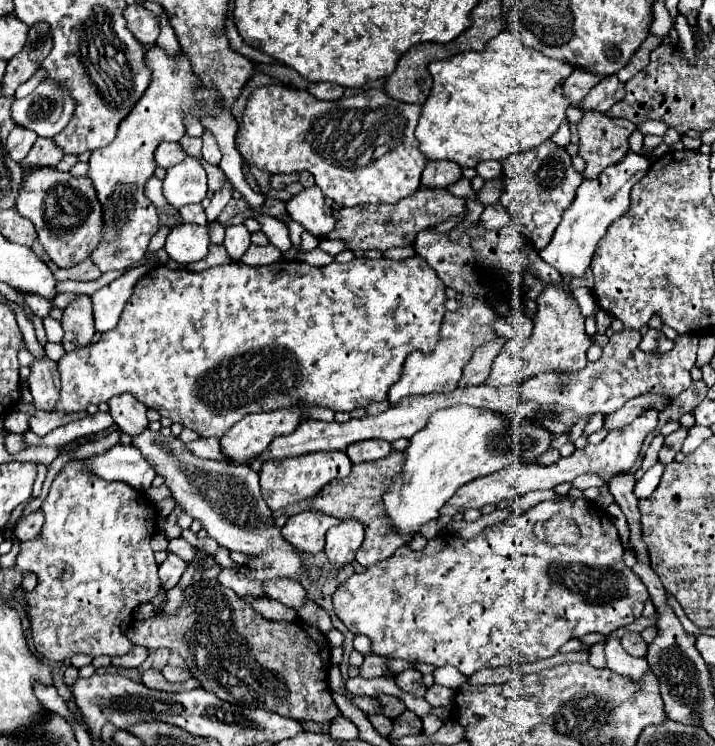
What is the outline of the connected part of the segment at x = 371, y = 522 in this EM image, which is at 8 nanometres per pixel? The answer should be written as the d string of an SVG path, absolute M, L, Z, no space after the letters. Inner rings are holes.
M393 450L387 458L383 460L373 460L373 462L363 462L355 464L351 474L339 482L331 482L331 486L325 486L315 498L313 498L313 510L317 512L327 512L329 516L335 516L339 520L359 520L365 528L365 540L363 546L357 550L355 560L361 566L371 566L375 562L387 560L397 548L407 544L407 534L401 534L391 528L391 522L387 518L385 506L383 506L383 490L393 484L393 478L403 470L405 462L405 452Z

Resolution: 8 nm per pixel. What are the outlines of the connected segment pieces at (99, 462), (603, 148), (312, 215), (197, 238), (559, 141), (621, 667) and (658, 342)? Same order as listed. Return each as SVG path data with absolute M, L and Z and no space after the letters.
M123 444L111 446L105 454L91 456L91 460L85 464L85 470L109 482L125 482L141 494L147 492L155 478L155 470L151 470L145 458L141 458L139 450Z
M583 112L583 120L577 126L579 130L579 156L585 160L583 178L597 178L607 166L621 162L629 150L629 136L637 130L637 126L629 120L607 118L599 112Z
M319 186L305 188L301 194L287 202L289 216L299 222L315 238L325 238L335 228L333 210L325 204L325 196Z
M181 224L171 230L165 242L165 250L177 264L197 262L207 256L209 248L209 226Z
M563 122L563 126L551 136L551 142L565 148L569 144L569 122Z
M611 638L605 646L605 660L607 660L607 668L613 670L619 676L631 678L633 682L639 682L643 678L643 674L649 670L647 660L645 658L633 658L629 656L621 642L617 638Z
M649 328L649 332L641 338L639 350L643 352L669 352L673 348L673 340L669 340L663 332Z

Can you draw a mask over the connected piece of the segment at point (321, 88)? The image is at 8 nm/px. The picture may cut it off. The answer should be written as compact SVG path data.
M319 82L319 84L309 84L309 88L307 88L315 98L319 98L319 100L339 100L341 96L343 96L343 92L345 92L345 88L343 86L337 86L337 84L323 84L323 82Z

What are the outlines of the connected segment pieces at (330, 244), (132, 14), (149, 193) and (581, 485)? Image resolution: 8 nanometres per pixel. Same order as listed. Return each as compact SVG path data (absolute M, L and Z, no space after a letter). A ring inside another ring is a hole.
M325 238L323 242L319 242L319 248L325 250L325 252L329 252L331 256L335 256L335 254L347 250L347 244L345 244L343 240L327 240L327 238Z
M131 4L123 10L123 16L127 20L127 28L135 34L135 38L139 42L143 42L143 46L151 46L155 44L157 36L159 36L159 18L153 16L149 10L145 10L139 4Z
M149 178L147 184L145 184L145 196L155 204L157 210L167 210L169 204L165 200L165 196L161 194L161 180L159 178Z
M581 474L579 478L575 478L575 480L573 480L573 486L577 486L579 490L591 488L591 486L601 488L601 486L605 486L605 480L603 480L601 476L597 476L597 474Z

